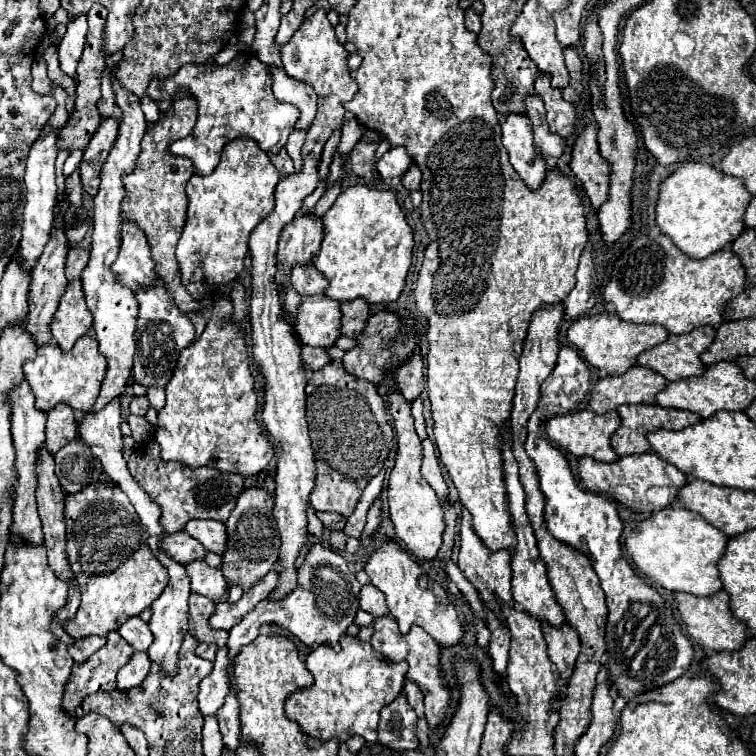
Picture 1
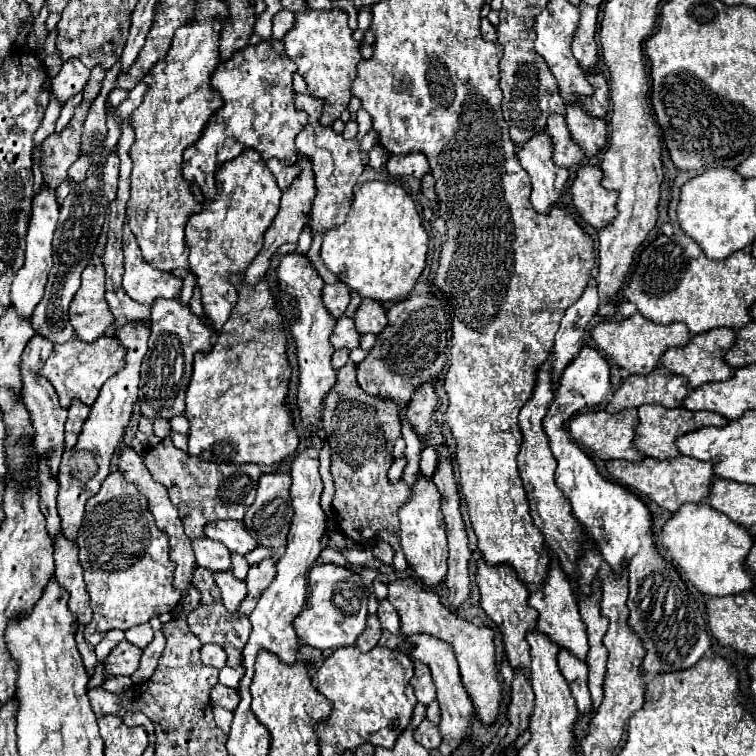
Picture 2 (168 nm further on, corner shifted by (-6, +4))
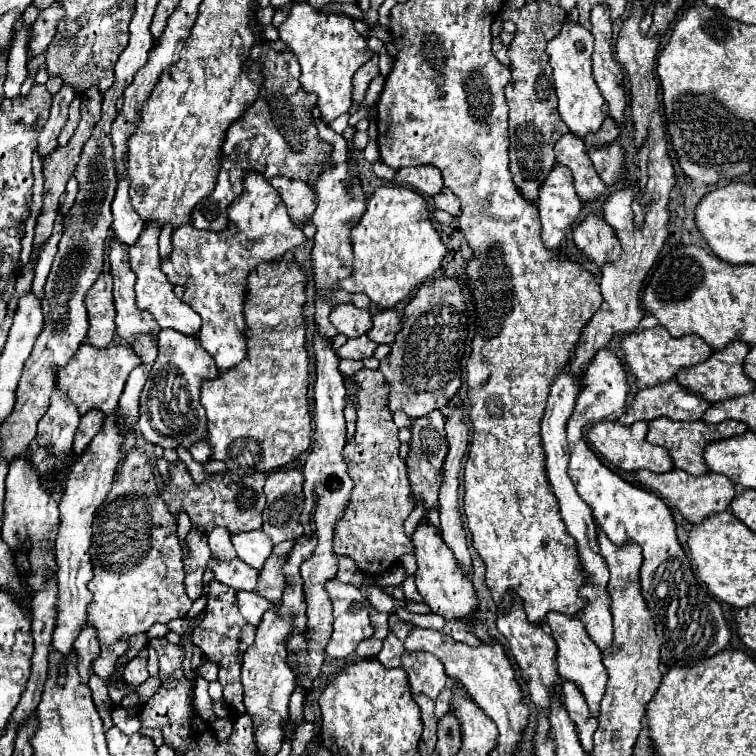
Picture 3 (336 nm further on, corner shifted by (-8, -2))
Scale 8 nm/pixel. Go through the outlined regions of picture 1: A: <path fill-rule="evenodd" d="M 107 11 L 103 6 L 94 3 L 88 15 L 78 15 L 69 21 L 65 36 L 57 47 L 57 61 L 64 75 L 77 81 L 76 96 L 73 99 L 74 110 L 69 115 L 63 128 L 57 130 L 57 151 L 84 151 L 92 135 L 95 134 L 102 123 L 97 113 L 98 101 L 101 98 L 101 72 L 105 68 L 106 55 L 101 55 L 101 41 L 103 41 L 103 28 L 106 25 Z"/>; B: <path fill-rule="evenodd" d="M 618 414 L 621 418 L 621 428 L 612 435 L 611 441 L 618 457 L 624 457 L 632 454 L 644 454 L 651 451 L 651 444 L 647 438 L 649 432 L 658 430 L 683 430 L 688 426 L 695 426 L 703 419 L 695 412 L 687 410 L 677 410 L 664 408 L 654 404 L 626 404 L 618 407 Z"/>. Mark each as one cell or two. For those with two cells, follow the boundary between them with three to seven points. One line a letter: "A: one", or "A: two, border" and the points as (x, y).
A: two, border (87, 15), (85, 42), (76, 65), (76, 79)
B: one

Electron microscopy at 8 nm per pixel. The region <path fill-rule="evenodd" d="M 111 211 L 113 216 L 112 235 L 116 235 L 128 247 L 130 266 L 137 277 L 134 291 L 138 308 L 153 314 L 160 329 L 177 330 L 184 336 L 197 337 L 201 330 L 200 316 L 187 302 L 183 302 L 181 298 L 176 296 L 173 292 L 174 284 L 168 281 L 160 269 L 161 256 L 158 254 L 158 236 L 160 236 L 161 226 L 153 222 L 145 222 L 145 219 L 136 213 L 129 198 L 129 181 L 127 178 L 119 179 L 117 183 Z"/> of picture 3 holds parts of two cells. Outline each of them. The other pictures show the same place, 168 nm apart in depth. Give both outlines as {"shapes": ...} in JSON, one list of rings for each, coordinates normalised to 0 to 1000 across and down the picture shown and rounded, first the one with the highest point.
{"shapes":[[[[157,237],[149,262],[147,279],[149,286],[148,311],[153,311],[167,327],[183,321],[194,294],[185,287],[171,262],[171,239]]],[[[194,295],[192,304],[188,306],[183,321],[171,325],[172,352],[180,362],[181,370],[177,377],[180,401],[183,407],[202,415],[209,425],[212,435],[234,437],[243,444],[262,444],[266,437],[266,422],[258,410],[247,399],[242,399],[229,386],[230,376],[222,372],[216,358],[212,356],[212,336],[209,336],[209,316],[213,307],[213,299],[206,295]]]]}

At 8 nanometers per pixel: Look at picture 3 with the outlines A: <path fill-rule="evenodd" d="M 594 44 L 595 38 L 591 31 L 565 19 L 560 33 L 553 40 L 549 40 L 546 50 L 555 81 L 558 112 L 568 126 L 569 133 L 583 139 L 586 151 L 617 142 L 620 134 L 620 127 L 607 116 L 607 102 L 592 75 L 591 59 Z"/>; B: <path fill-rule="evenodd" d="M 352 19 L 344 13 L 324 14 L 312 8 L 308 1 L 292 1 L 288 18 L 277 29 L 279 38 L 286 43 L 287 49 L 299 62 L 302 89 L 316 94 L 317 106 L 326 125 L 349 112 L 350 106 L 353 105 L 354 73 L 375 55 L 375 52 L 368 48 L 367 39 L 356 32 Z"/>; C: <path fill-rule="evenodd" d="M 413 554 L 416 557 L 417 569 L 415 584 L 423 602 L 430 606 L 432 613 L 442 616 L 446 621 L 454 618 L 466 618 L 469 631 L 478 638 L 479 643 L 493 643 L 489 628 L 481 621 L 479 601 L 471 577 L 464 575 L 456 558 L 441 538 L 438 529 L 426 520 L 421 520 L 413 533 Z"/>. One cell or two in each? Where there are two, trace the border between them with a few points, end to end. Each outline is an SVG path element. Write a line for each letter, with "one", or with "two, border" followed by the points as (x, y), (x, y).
A: two, border (606, 115), (599, 129), (591, 132), (583, 139)
B: one
C: one

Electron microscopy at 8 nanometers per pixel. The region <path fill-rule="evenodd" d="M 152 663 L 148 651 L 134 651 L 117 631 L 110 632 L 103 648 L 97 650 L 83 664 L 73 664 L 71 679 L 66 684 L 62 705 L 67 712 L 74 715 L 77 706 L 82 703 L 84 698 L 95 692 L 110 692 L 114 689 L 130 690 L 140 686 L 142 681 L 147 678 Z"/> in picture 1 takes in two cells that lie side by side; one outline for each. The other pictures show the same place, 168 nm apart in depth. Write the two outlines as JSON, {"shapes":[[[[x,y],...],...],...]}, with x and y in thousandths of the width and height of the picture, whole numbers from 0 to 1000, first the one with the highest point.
{"shapes":[[[[155,835],[146,836],[142,840],[142,849],[136,857],[128,860],[110,878],[97,878],[94,898],[87,905],[87,911],[83,918],[82,933],[85,938],[98,946],[102,934],[108,930],[114,921],[131,914],[146,915],[155,911],[156,888],[169,877],[176,862],[179,861],[175,858],[175,854]]],[[[187,860],[175,864],[169,877],[155,892],[155,911],[172,913],[185,907],[194,897],[202,876],[198,874],[196,861]]]]}

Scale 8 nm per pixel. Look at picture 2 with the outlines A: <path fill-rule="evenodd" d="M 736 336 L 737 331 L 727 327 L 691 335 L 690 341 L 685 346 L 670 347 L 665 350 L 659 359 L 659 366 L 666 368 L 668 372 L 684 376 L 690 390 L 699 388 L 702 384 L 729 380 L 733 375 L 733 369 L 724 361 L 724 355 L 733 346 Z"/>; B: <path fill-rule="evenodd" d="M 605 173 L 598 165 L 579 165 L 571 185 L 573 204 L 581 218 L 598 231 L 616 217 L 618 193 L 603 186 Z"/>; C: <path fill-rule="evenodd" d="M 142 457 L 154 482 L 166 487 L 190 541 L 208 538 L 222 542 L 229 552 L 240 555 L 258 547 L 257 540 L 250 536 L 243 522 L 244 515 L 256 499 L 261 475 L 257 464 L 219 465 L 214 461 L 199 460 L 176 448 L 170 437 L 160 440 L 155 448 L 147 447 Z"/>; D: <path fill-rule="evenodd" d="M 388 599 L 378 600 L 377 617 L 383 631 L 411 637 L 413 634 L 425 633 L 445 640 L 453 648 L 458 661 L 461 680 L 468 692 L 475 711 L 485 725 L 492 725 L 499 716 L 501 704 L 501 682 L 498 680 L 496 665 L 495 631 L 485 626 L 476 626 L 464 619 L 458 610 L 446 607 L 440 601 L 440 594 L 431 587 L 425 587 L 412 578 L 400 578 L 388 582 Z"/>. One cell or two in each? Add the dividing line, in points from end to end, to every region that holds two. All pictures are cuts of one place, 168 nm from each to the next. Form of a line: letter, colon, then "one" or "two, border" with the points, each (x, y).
A: one
B: one
C: two, border (242, 521), (230, 518), (210, 521), (203, 529), (205, 537)
D: two, border (388, 599), (398, 614), (401, 633)

